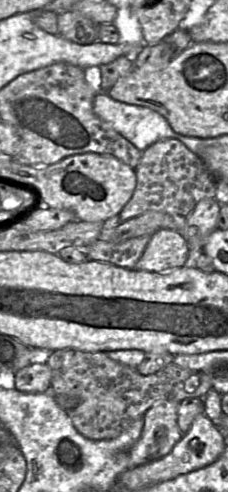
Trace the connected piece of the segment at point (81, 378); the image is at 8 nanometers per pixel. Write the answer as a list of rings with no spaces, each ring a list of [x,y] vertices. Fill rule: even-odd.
[[[57,349],[47,353],[46,363],[51,370],[51,393],[54,397],[76,396],[79,403],[70,410],[64,410],[72,420],[74,427],[90,440],[111,440],[117,438],[135,420],[143,418],[146,411],[155,403],[163,400],[181,402],[186,398],[203,398],[212,388],[209,375],[191,369],[181,368],[169,363],[156,373],[140,374],[136,368],[109,358],[106,352],[87,352],[77,349]]]

